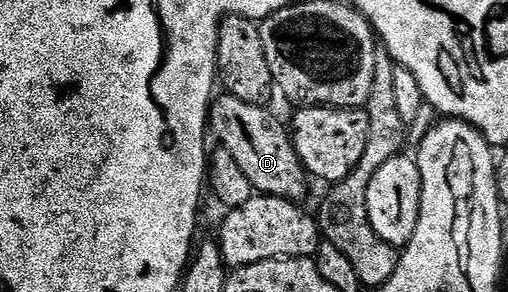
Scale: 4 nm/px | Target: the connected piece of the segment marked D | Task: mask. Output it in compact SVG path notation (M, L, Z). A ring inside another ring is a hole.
M228 93L218 94L209 109L208 130L212 138L214 135L218 139L216 142L235 157L247 181L251 181L254 192L300 204L301 198L309 191L310 176L293 148L290 128L272 119L265 109L260 103L239 101L239 97Z

